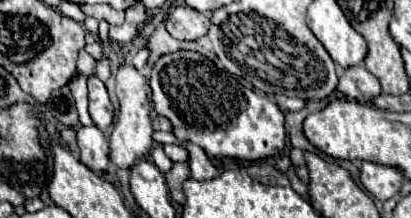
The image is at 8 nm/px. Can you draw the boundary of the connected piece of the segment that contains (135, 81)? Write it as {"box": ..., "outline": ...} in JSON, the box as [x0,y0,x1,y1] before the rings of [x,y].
{"box":[109,66,153,168],"outline":[[[119,66],[117,70],[117,98],[119,98],[119,116],[113,124],[113,132],[109,138],[109,158],[117,168],[131,168],[139,158],[147,156],[153,140],[151,116],[149,116],[149,88],[147,80],[133,66]]]}

